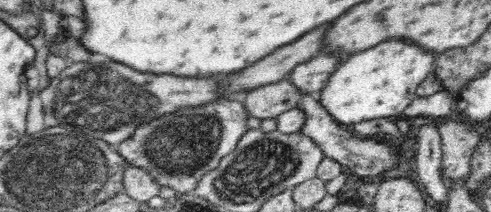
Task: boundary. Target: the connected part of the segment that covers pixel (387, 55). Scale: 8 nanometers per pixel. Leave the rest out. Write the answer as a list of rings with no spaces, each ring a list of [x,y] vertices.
[[[386,41],[380,47],[352,54],[338,64],[328,84],[317,94],[320,105],[342,127],[373,119],[396,117],[417,96],[416,89],[432,71],[434,54],[404,41]]]

